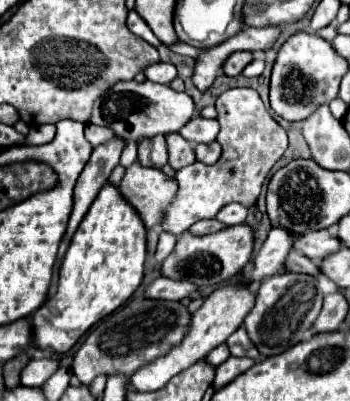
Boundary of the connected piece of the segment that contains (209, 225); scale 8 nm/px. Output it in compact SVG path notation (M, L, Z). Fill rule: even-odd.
M202 220L200 224L194 224L194 226L190 228L190 232L196 232L198 236L202 236L202 234L220 232L220 230L224 230L224 228L226 228L226 224L222 224L222 222L218 222L218 220Z

